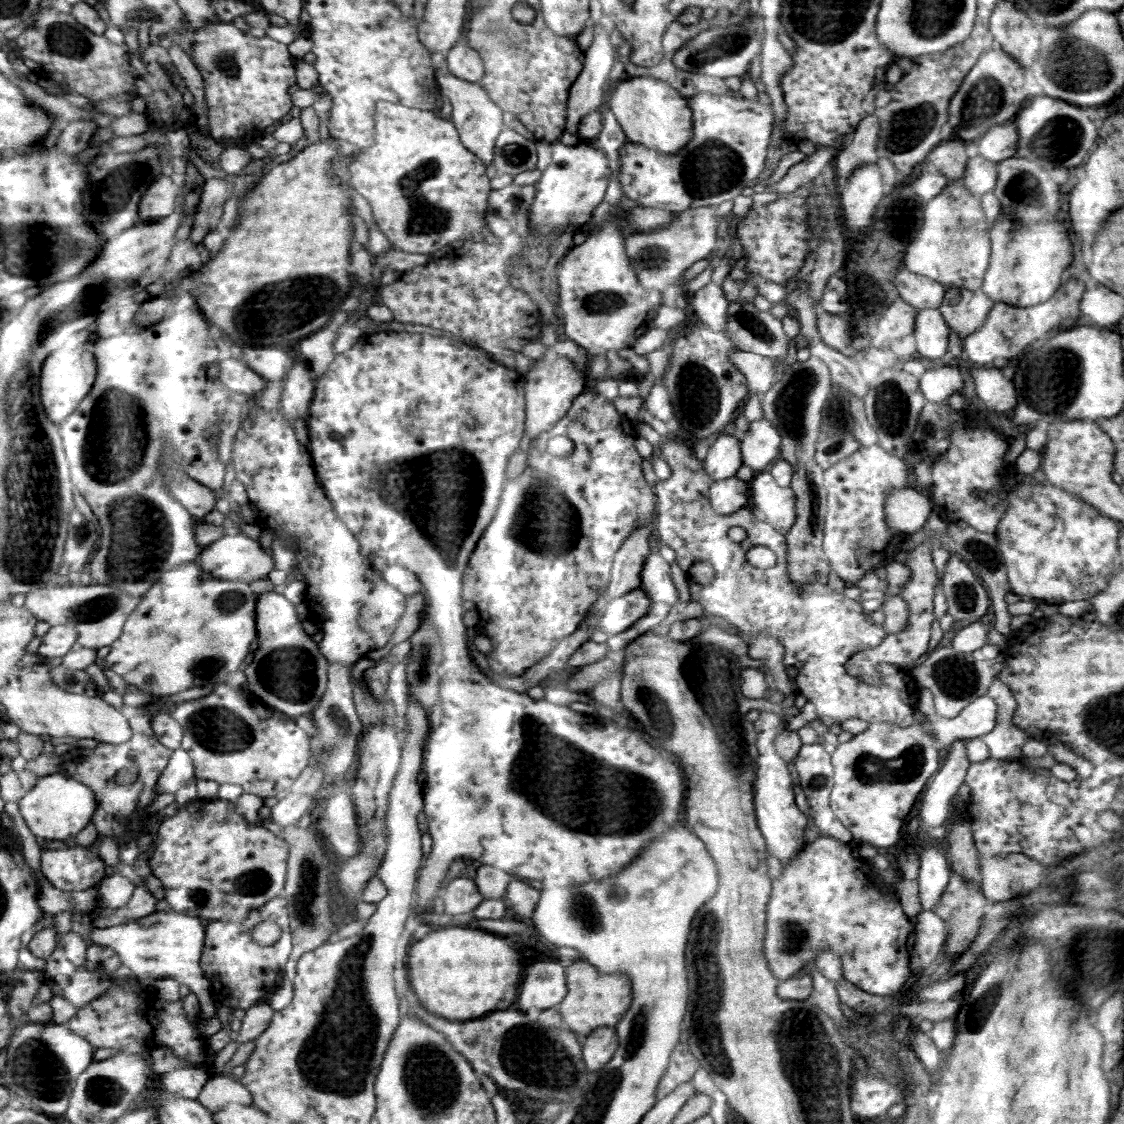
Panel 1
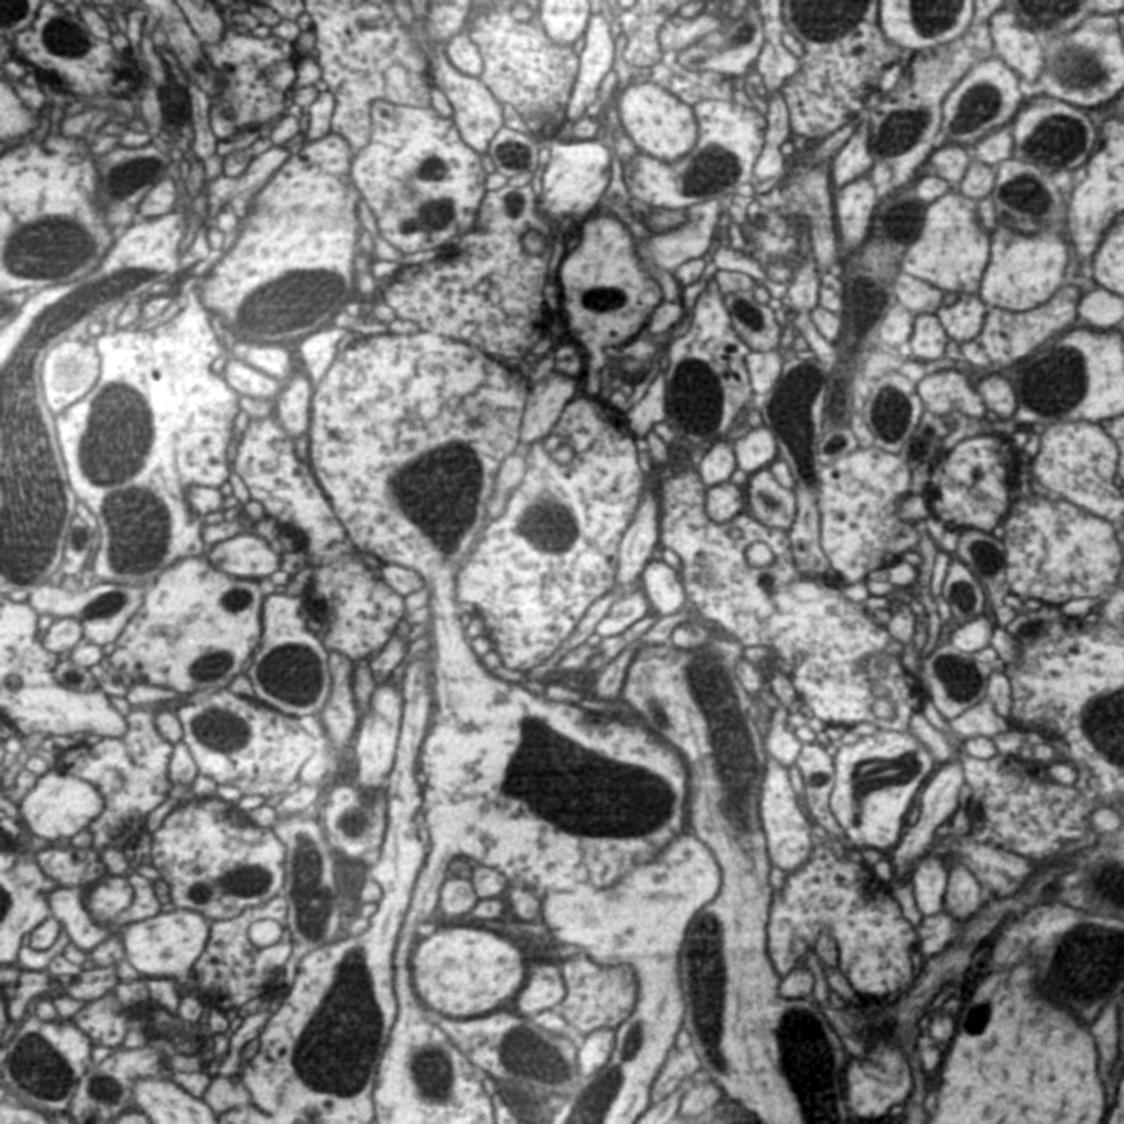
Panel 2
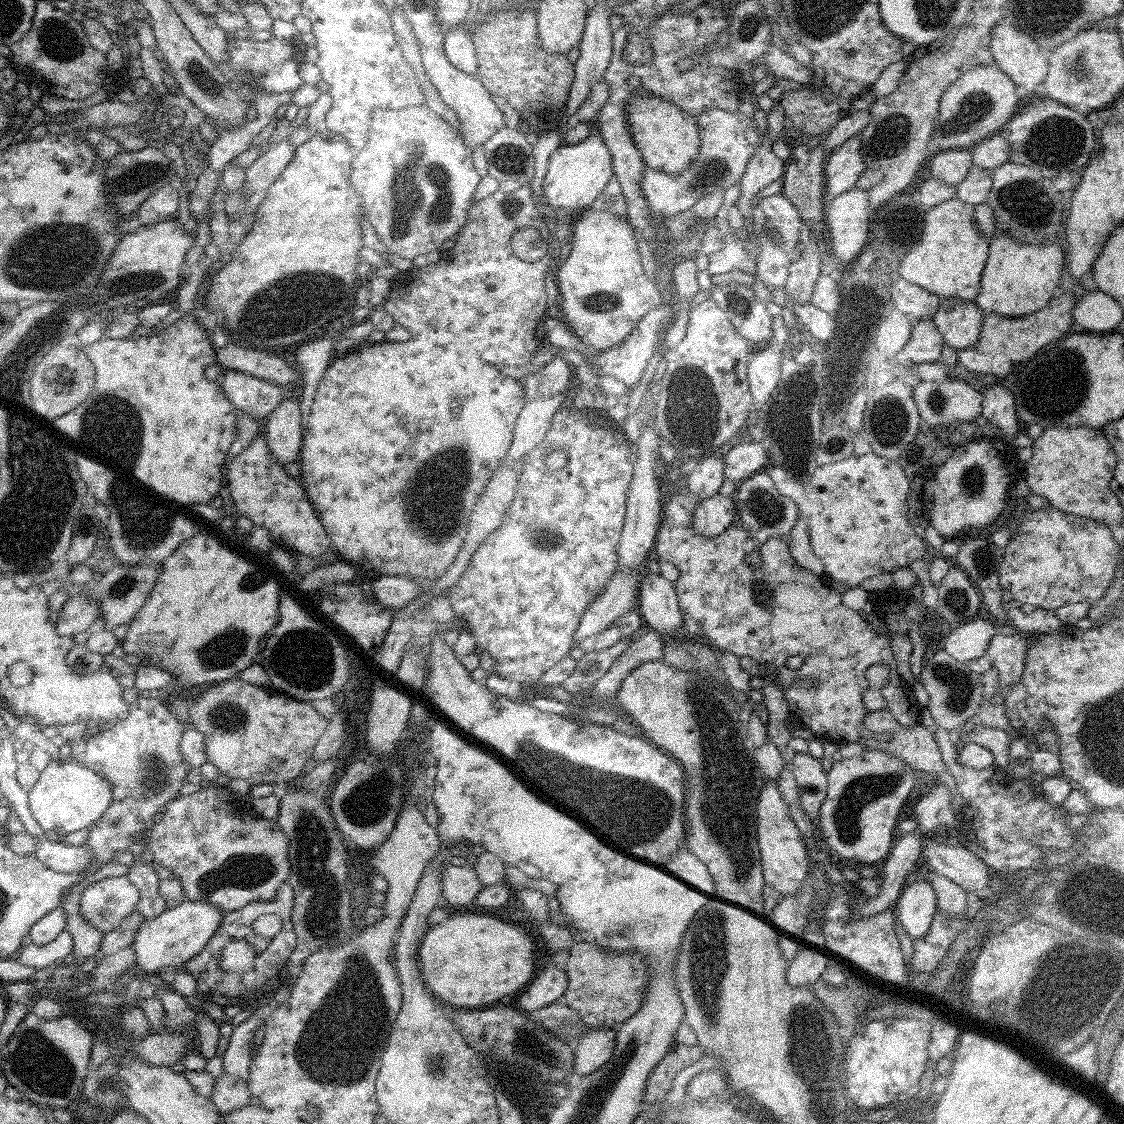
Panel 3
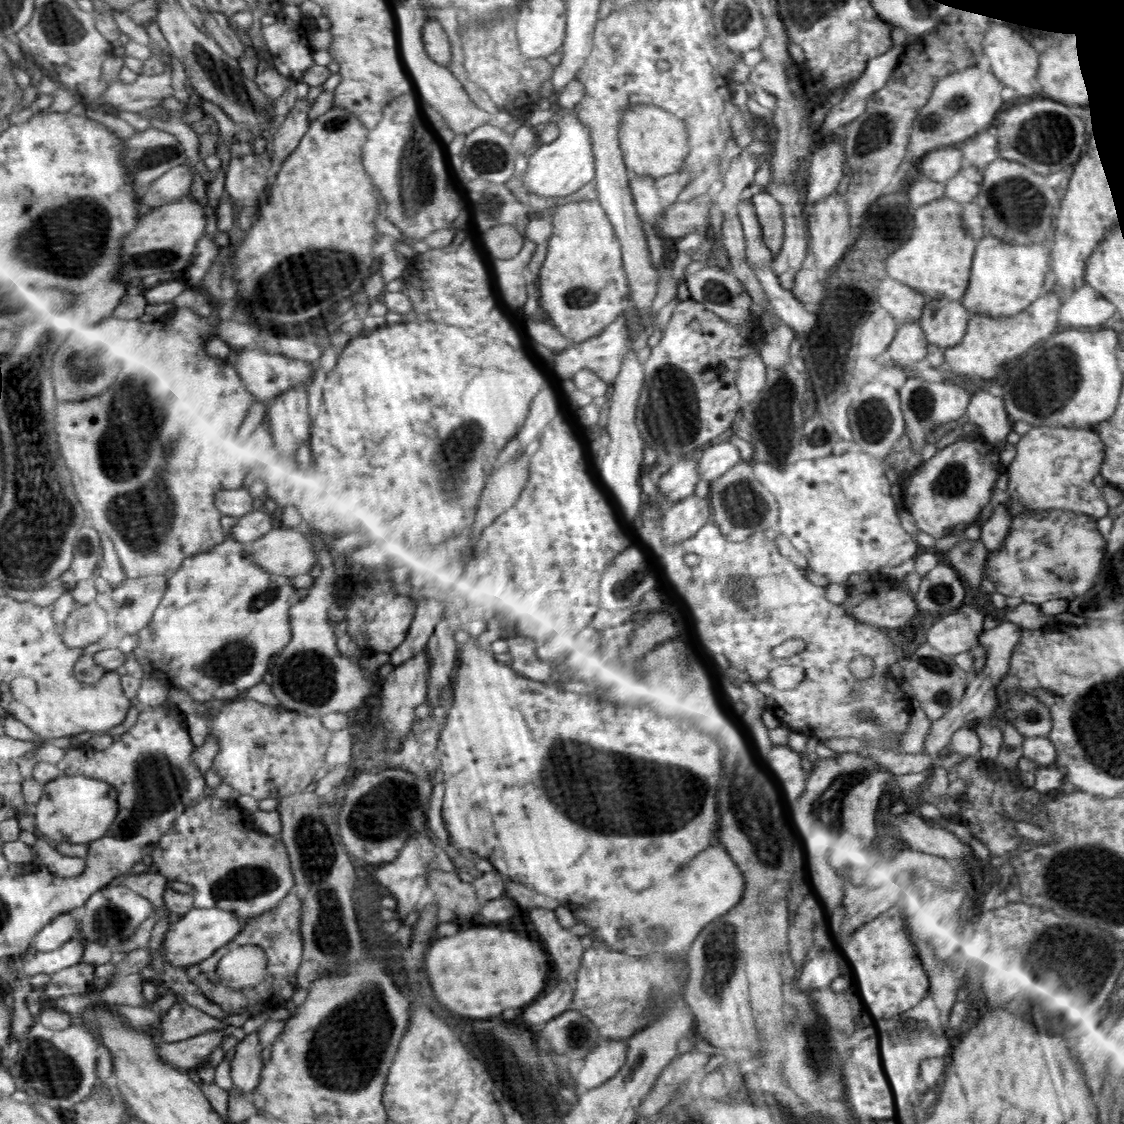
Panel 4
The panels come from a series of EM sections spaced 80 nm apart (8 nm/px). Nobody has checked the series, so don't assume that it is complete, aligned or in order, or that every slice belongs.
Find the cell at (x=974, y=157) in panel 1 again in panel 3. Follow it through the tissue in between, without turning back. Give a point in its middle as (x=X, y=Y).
(x=974, y=189)

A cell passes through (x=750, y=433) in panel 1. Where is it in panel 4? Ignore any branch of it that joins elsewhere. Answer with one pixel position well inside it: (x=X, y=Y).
(x=718, y=460)

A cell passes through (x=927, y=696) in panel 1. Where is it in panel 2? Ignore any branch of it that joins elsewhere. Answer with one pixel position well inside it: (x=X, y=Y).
(x=981, y=721)

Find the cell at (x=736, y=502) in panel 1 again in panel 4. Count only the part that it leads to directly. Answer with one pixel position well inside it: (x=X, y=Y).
(x=684, y=520)

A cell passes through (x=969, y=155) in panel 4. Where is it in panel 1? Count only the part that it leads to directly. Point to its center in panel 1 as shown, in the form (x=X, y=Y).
(x=1002, y=143)

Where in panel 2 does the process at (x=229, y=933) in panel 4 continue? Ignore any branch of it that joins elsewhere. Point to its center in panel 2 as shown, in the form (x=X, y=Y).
(x=166, y=947)

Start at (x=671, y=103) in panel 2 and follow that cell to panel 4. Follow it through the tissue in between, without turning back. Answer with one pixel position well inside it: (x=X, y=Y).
(x=655, y=141)

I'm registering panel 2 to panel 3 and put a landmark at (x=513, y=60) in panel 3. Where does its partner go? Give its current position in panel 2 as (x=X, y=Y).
(x=515, y=57)

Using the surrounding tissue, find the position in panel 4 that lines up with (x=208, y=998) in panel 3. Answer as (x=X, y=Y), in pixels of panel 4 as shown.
(x=215, y=1007)

